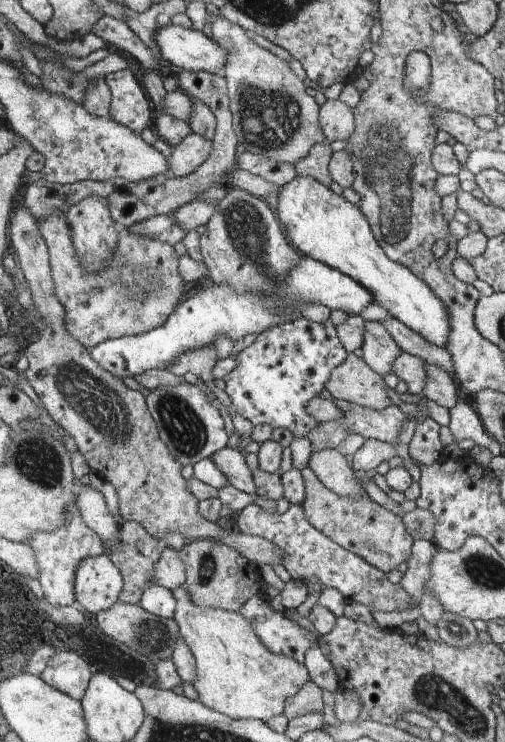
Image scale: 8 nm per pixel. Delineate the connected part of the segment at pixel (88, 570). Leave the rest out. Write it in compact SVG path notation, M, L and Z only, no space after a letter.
M107 552L85 559L82 566L77 566L74 590L84 613L96 616L112 609L120 600L124 576Z

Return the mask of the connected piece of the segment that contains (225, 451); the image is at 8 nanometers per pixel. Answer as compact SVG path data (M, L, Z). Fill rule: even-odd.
M224 446L218 452L209 456L212 462L227 476L234 488L246 492L246 494L257 494L250 468L246 465L245 454L238 449Z

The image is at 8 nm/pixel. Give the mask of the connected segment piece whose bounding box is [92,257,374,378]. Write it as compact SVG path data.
M306 257L299 266L291 271L286 283L280 283L277 292L270 297L265 295L257 295L256 293L246 293L238 295L233 289L227 286L214 285L213 288L200 290L188 298L182 305L178 305L172 316L166 320L165 324L156 329L149 330L147 333L139 335L126 335L117 339L106 339L100 345L93 347L93 358L118 377L126 377L142 374L145 370L168 368L183 352L194 350L206 345L214 344L217 336L226 334L233 344L241 340L247 334L257 334L264 332L266 329L282 324L281 314L290 309L301 309L304 303L322 303L324 306L330 307L332 310L343 310L348 315L359 315L366 306L374 303L374 294L366 287L363 287L358 281L350 278L341 270L328 266L326 263Z

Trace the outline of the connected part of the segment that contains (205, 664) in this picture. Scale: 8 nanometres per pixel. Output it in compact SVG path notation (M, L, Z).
M184 586L172 590L172 594L177 602L174 619L182 640L190 647L195 658L197 675L193 686L200 702L233 719L258 719L266 723L273 716L284 714L286 699L293 697L308 682L308 672L304 665L293 658L270 652L239 611L199 607Z

